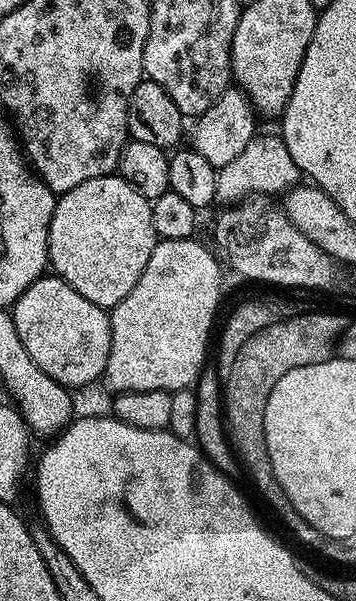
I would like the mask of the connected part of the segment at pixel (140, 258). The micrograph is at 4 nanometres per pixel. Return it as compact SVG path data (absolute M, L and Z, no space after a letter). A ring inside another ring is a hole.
M120 174L91 178L87 182L75 186L75 190L60 193L51 218L51 226L49 227L49 264L52 271L60 276L62 280L67 281L76 292L83 294L83 298L87 298L87 302L95 302L95 306L112 310L116 304L123 302L123 298L127 298L127 294L131 294L131 289L134 288L135 282L139 282L143 270L147 270L147 262L151 258L151 250L155 250L158 239L159 237L155 234L155 226L151 226L151 203L143 198L143 194L139 194L139 190L132 188Z

